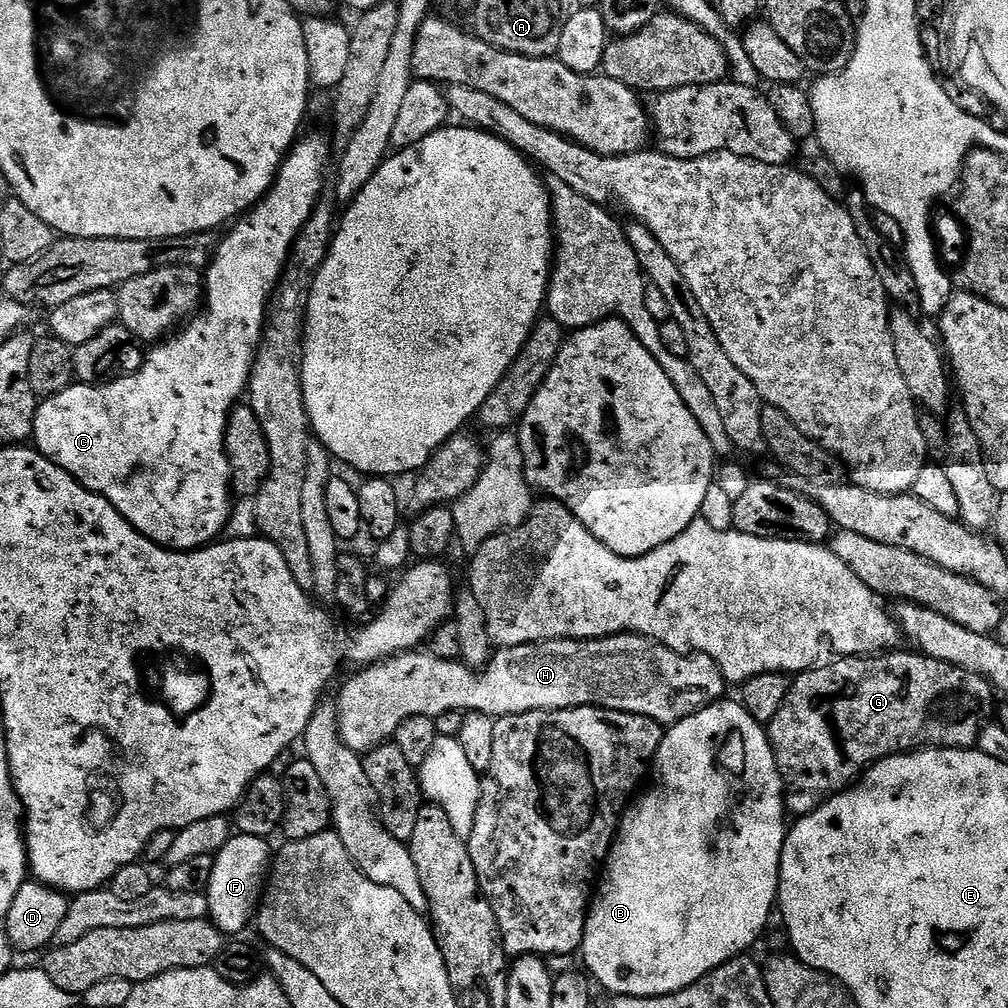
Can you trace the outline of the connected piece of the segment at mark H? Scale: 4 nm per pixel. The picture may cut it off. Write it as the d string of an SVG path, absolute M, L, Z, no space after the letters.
M622 632L618 636L603 636L600 640L543 640L540 644L523 644L513 648L501 648L479 671L469 668L467 664L460 660L439 660L437 656L431 655L424 650L402 652L399 656L391 656L388 660L380 660L377 664L367 665L363 670L356 670L356 673L341 686L340 697L335 697L334 703L338 714L338 726L342 734L342 742L346 746L350 746L350 750L363 754L380 744L389 743L395 737L398 726L402 726L402 722L406 718L414 718L415 716L431 716L435 718L446 714L446 710L458 710L462 713L481 712L487 716L499 718L513 716L514 714L526 714L527 712L562 710L563 708L609 708L619 712L633 712L639 716L650 718L662 726L671 726L678 723L679 720L690 718L696 712L710 707L711 704L723 701L726 696L724 688L726 689L724 675L718 670L716 663L708 656L699 654L691 656L683 652L675 652L665 644L659 644L651 636L637 636L635 632Z

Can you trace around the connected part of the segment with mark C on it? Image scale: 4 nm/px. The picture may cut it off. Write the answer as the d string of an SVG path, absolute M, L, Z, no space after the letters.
M312 136L309 140L303 140L293 144L292 151L285 156L284 163L281 164L280 170L276 174L276 181L268 189L263 200L239 221L241 224L225 240L223 237L217 243L212 262L206 269L206 295L202 301L202 311L199 314L191 317L175 334L169 335L163 342L157 343L153 347L156 349L149 356L147 353L146 359L141 363L137 372L118 376L106 384L73 382L66 390L41 399L36 406L36 417L32 427L32 440L36 451L53 460L58 466L62 466L62 470L66 470L66 474L70 474L83 488L89 488L94 494L110 501L114 510L118 510L118 514L122 514L122 518L126 518L126 522L130 522L130 526L134 526L146 538L150 538L155 544L161 544L164 548L172 549L173 552L191 552L213 543L223 533L232 513L234 493L231 462L225 448L228 415L237 406L241 397L247 393L256 353L260 341L264 338L270 301L273 299L276 285L280 283L280 275L284 272L284 267L288 265L288 256L292 253L292 243L295 242L296 235L304 229L310 214L322 199L320 191L324 188L324 171L328 168L327 142L320 136Z

